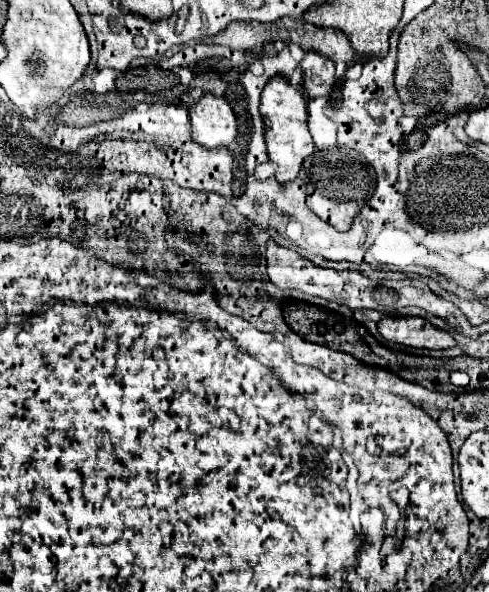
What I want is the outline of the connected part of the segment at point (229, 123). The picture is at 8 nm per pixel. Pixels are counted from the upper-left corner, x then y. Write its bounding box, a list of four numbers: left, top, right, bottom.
[191,95,237,149]

